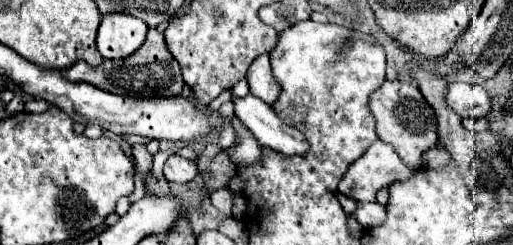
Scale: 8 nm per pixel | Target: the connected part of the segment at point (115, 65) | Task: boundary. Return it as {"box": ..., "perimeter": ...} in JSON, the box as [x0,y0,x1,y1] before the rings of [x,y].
{"box":[60,28,184,98],"perimeter":[[[150,28],[144,44],[130,54],[128,58],[118,58],[118,60],[104,60],[100,66],[92,68],[88,62],[76,62],[74,66],[68,66],[66,70],[60,70],[60,74],[66,80],[72,82],[88,82],[96,88],[102,88],[112,94],[120,96],[132,96],[132,98],[154,98],[154,96],[174,96],[180,94],[184,88],[184,80],[180,74],[178,62],[172,58],[164,34],[158,28]]]}

